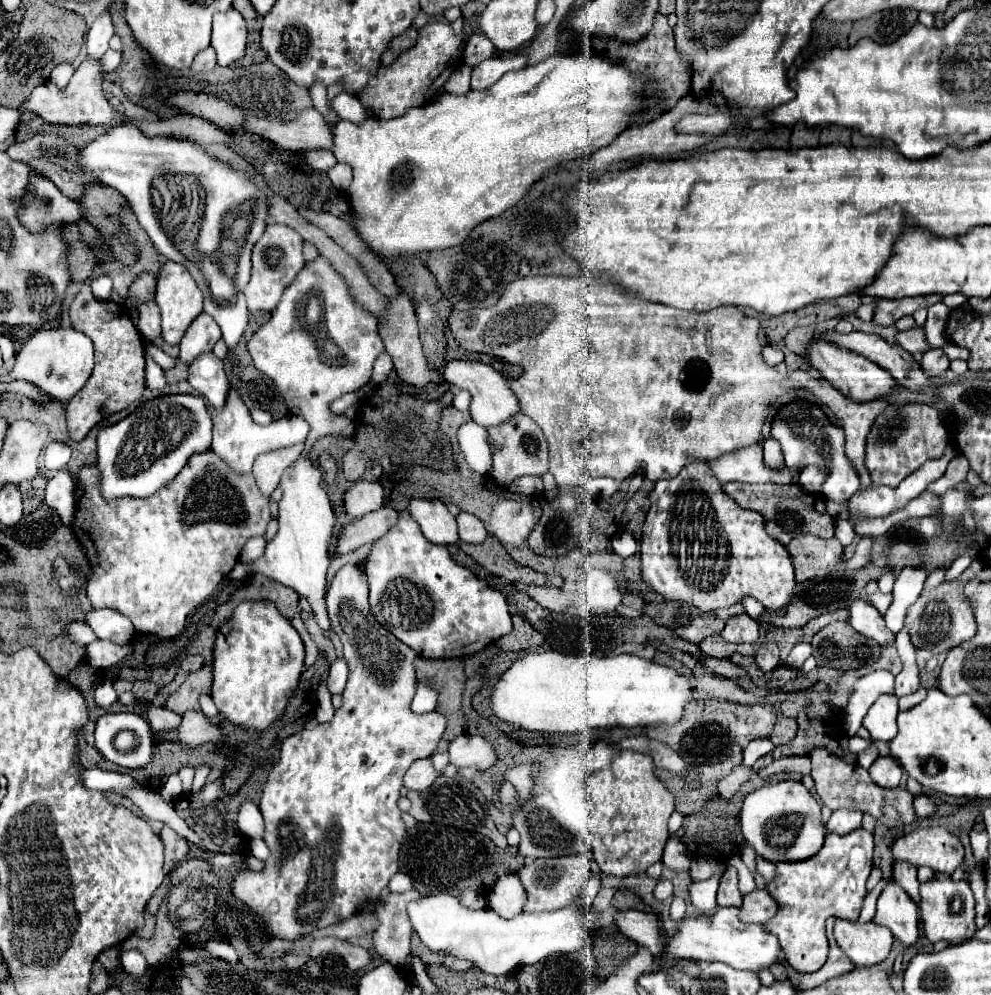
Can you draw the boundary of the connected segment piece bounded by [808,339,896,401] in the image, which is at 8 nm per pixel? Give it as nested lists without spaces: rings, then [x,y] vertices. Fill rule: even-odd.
[[[812,341],[808,349],[808,363],[820,371],[824,379],[828,379],[844,397],[850,397],[854,401],[876,401],[878,397],[886,397],[896,391],[896,379],[890,377],[886,369],[880,365],[868,361],[866,357],[860,357],[852,351],[840,349],[836,345],[830,345],[826,341]]]

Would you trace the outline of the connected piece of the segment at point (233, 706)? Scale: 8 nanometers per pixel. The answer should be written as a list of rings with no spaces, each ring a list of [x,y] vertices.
[[[244,601],[240,603],[232,617],[220,625],[214,643],[214,681],[212,681],[212,699],[218,711],[236,727],[262,733],[272,727],[278,717],[286,711],[288,699],[298,689],[298,681],[304,671],[304,643],[292,623],[270,605],[270,601]]]

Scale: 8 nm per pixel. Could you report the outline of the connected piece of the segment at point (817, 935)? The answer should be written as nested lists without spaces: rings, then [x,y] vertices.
[[[866,829],[850,835],[828,833],[820,853],[798,863],[776,865],[776,879],[766,887],[778,901],[780,911],[766,923],[766,929],[780,939],[788,963],[800,973],[818,971],[828,957],[826,919],[840,917],[856,921],[866,895],[866,879],[872,871],[874,837]]]

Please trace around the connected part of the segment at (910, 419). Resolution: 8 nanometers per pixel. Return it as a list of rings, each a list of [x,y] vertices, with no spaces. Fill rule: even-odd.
[[[890,405],[878,419],[868,435],[866,443],[866,467],[872,475],[874,485],[898,487],[910,473],[920,469],[926,461],[942,457],[946,449],[946,429],[940,413],[932,405]]]

